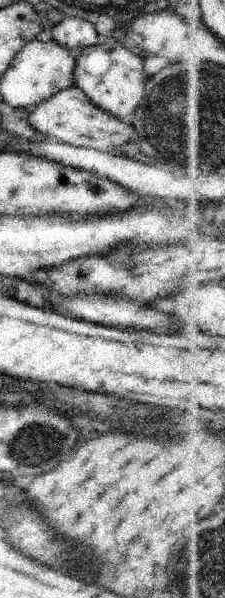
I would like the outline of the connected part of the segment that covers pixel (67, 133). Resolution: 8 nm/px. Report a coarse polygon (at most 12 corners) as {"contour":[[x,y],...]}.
{"contour":[[74,86],[29,121],[55,142],[113,152],[136,134]]}

